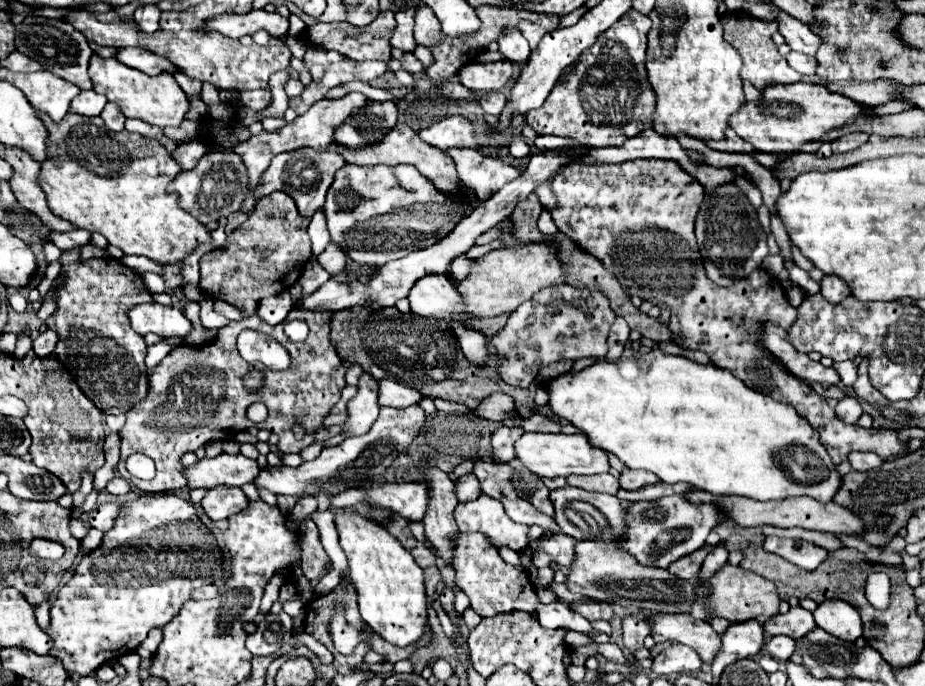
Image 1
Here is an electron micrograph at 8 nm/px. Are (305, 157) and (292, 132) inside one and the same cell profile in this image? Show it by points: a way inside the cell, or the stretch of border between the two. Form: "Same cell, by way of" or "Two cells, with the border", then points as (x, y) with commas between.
Two cells, with the border (253, 194), (258, 187), (259, 177), (268, 169), (274, 156), (284, 152), (293, 152), (298, 150), (298, 148), (313, 148), (319, 153), (327, 151)

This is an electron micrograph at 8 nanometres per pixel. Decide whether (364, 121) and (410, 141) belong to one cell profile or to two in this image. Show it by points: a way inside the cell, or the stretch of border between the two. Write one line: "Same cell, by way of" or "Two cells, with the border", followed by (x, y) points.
Two cells, with the border (335, 141), (338, 141), (343, 147), (351, 149), (367, 147), (381, 140), (382, 136), (385, 136), (396, 124)

